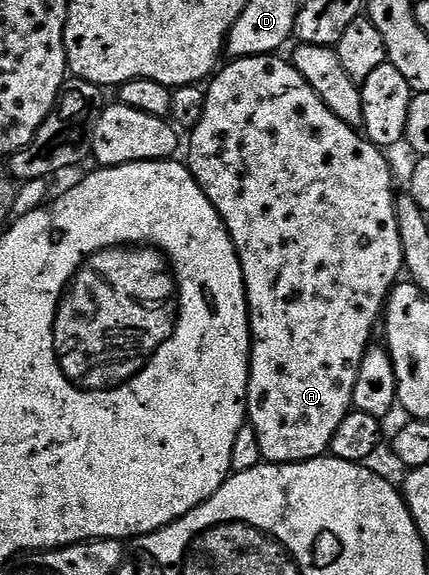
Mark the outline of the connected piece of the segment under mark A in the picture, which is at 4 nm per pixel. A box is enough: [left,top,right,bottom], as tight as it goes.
[188,54,404,464]

